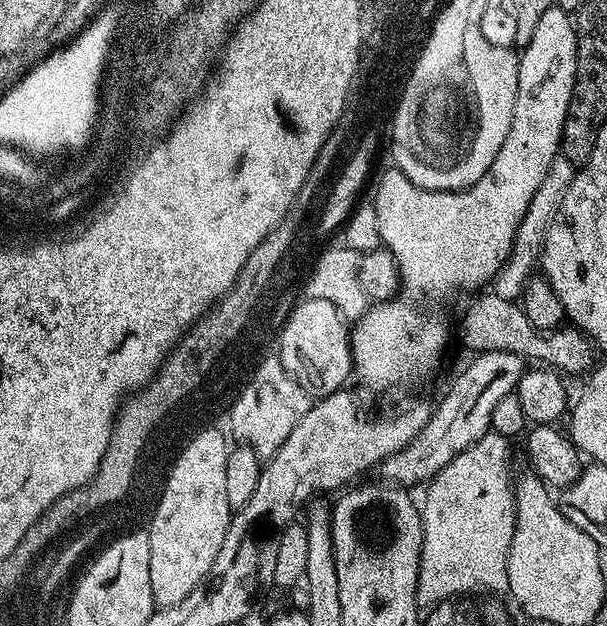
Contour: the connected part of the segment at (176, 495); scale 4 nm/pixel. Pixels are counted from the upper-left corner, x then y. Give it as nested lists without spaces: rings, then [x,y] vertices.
[[[206,432],[198,436],[189,452],[179,461],[174,477],[166,491],[158,519],[148,528],[150,537],[150,569],[148,578],[152,582],[152,598],[158,608],[176,606],[176,602],[184,602],[192,590],[203,583],[212,570],[212,562],[216,562],[216,554],[220,554],[220,546],[224,546],[224,534],[230,525],[232,509],[228,506],[228,494],[224,490],[224,472],[228,466],[228,440],[214,432]]]

